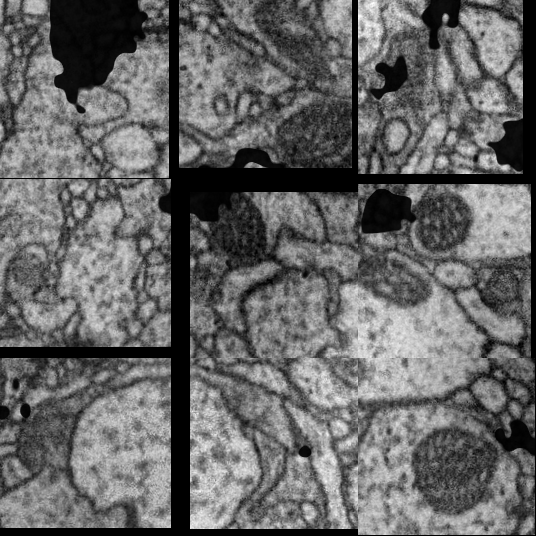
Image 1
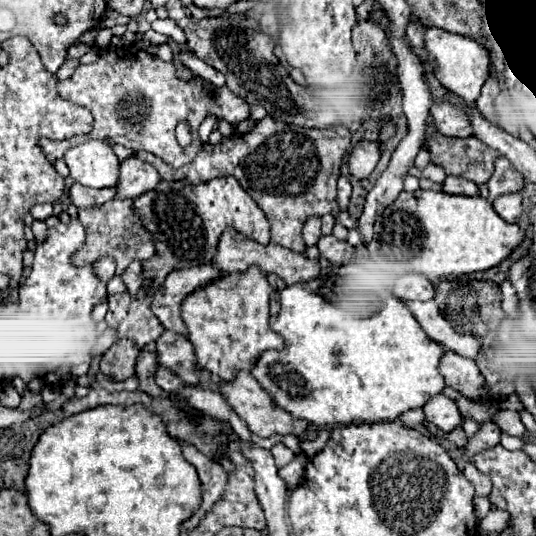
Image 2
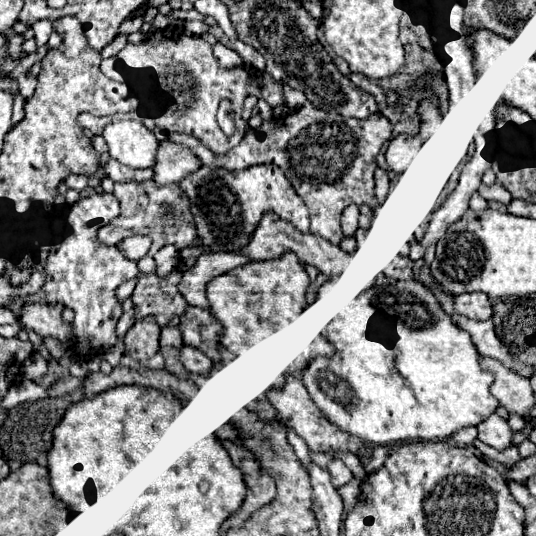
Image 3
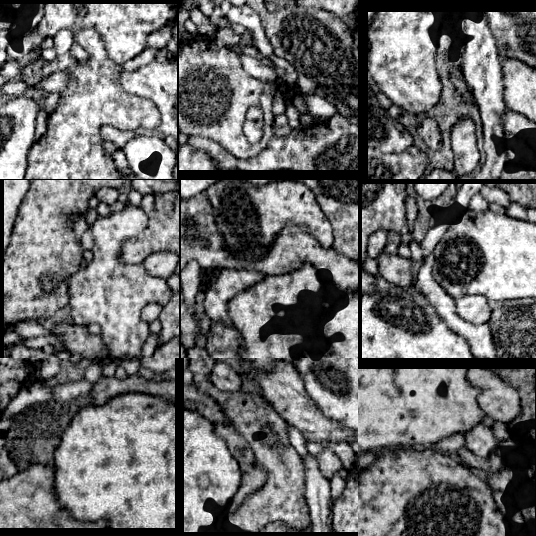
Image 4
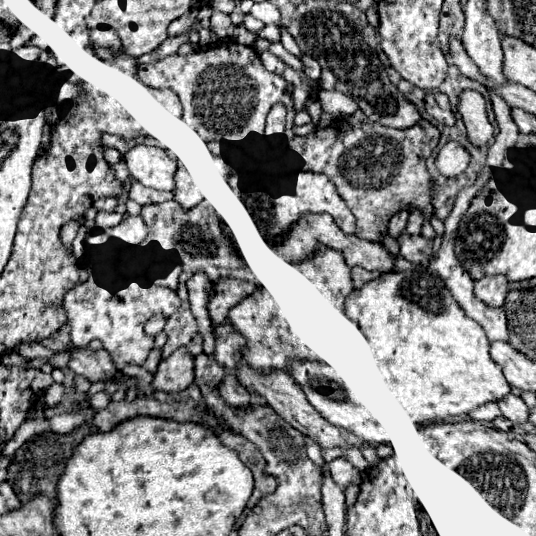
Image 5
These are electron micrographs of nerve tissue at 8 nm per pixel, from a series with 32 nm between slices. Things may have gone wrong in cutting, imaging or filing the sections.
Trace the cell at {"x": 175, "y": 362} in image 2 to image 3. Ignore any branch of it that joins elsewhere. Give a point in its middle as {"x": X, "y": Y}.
{"x": 198, "y": 327}

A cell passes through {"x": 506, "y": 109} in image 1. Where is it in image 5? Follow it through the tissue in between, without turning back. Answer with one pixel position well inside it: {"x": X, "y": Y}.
{"x": 527, "y": 124}

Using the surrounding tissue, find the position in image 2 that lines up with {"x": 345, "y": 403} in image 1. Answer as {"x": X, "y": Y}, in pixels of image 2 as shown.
{"x": 286, "y": 430}

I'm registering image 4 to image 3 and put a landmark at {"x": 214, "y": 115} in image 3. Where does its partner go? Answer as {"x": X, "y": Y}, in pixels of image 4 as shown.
{"x": 240, "y": 123}

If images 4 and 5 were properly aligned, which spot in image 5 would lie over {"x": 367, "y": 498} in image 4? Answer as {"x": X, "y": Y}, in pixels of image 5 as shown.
{"x": 385, "y": 489}

